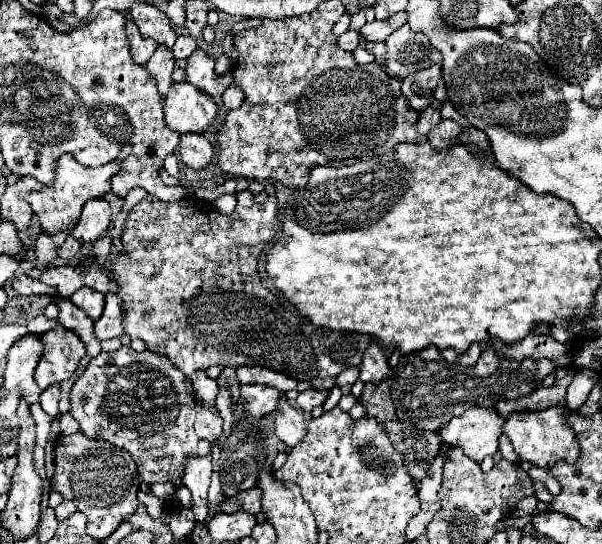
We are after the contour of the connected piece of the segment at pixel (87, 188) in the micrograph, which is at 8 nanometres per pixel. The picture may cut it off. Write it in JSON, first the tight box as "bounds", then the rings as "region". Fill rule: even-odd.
{"bounds":[22,143,132,235],"region":[[[126,143],[122,147],[120,155],[112,163],[106,163],[100,167],[84,167],[84,165],[76,163],[76,159],[72,155],[62,155],[62,159],[58,161],[58,171],[56,171],[58,181],[54,183],[54,187],[46,187],[44,191],[38,191],[38,193],[26,193],[26,195],[22,195],[22,199],[26,199],[32,205],[34,213],[38,215],[38,219],[42,223],[42,229],[48,235],[56,235],[78,223],[82,207],[88,199],[104,197],[110,191],[110,181],[114,175],[118,175],[122,171],[122,161],[130,155],[130,151],[132,151],[132,147],[130,147],[130,143]]]}

